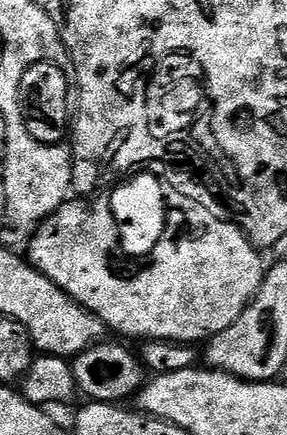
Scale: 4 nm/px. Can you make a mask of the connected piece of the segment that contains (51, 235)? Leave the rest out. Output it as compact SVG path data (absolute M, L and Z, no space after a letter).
M69 200L63 202L36 229L27 243L27 261L31 262L34 269L42 272L66 296L70 296L82 308L86 308L98 320L102 320L109 331L117 330L128 338L140 338L139 340L155 340L158 342L178 342L181 344L203 343L212 338L218 332L230 328L238 316L252 302L252 298L260 290L264 283L266 262L263 262L261 251L253 244L252 239L236 225L235 221L222 216L222 224L214 226L212 230L204 230L202 218L198 218L200 236L192 242L192 246L184 246L180 250L180 256L176 258L176 264L172 270L168 270L170 276L154 276L154 278L114 278L114 266L106 262L106 258L94 258L90 252L92 240L88 238L88 204L82 200Z

